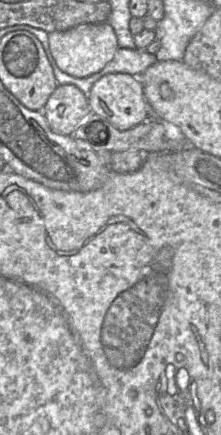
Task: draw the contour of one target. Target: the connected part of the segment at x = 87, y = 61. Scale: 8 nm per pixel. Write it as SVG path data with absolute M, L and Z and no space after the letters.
M108 22L80 24L67 31L48 33L48 41L59 69L76 78L85 78L102 70L119 48L114 29Z

